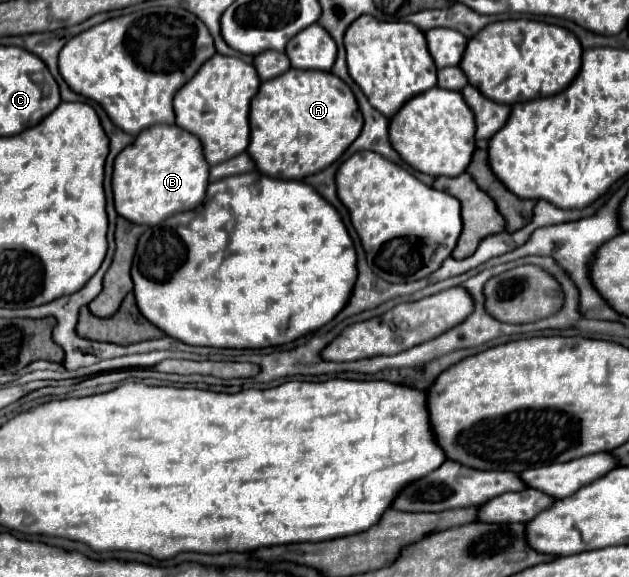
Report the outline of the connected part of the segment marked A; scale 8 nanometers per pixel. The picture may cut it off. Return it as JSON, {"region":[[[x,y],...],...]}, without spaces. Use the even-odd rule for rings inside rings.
{"region":[[[291,68],[261,84],[251,102],[249,122],[251,142],[247,154],[255,160],[257,170],[273,178],[303,180],[341,158],[361,134],[363,114],[351,88],[331,72]]]}

